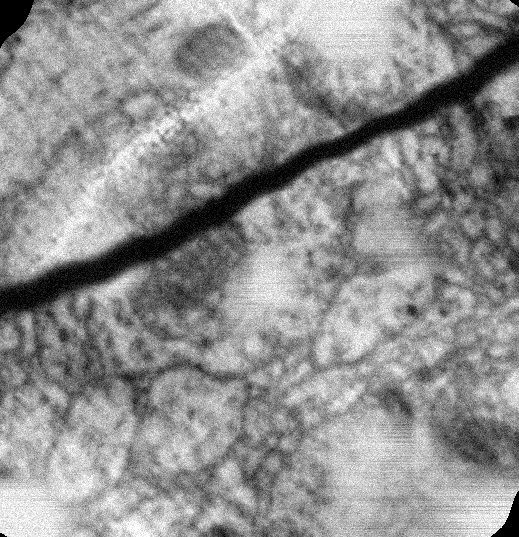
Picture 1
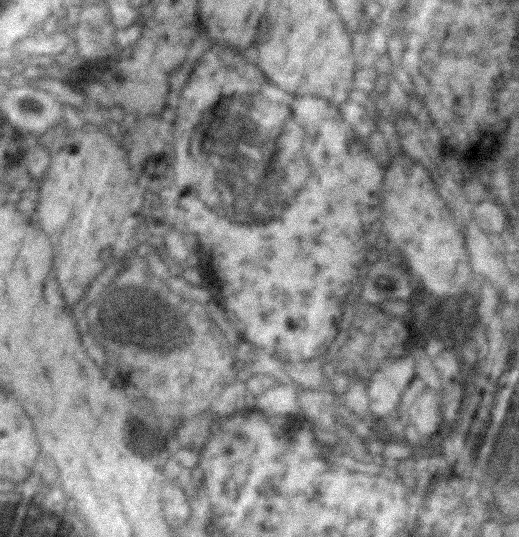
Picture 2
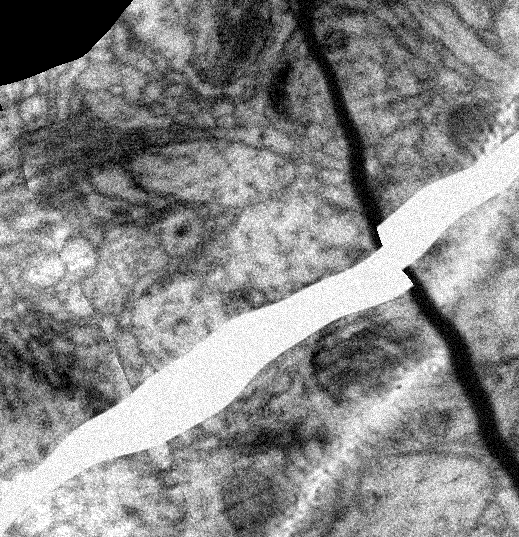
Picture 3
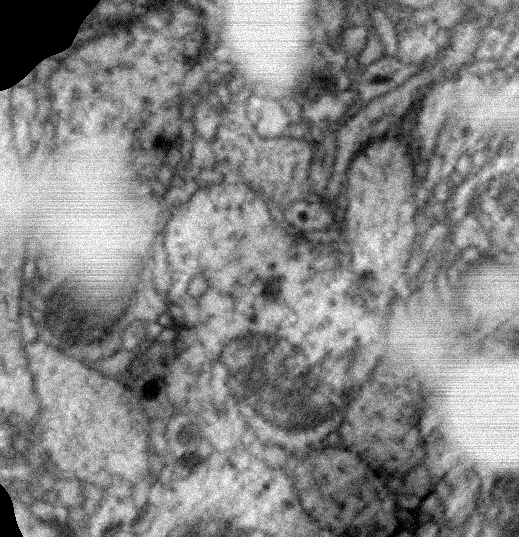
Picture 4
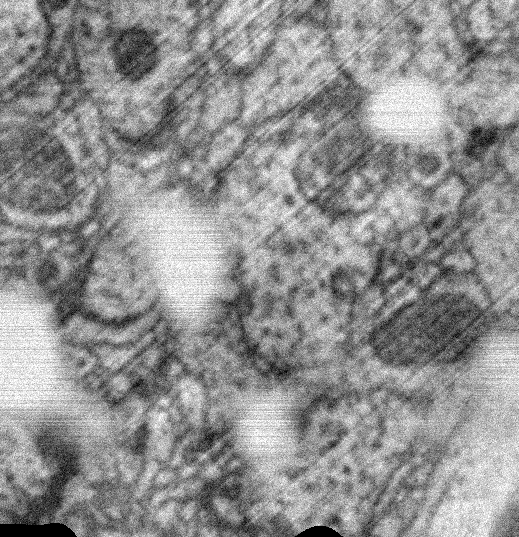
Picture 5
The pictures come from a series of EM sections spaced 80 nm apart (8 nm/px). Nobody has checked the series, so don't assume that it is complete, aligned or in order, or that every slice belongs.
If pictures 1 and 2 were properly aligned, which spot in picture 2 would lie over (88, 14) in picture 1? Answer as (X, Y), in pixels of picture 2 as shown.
(28, 398)

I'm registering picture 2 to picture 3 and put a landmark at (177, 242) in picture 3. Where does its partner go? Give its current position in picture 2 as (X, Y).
(370, 292)

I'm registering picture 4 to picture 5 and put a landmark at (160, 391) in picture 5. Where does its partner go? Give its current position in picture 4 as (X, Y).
(290, 96)

